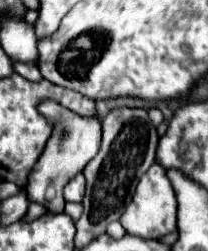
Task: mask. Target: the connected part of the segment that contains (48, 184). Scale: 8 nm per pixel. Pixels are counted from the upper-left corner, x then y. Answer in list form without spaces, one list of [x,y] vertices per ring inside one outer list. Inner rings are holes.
[[[41,100],[37,110],[45,120],[49,120],[49,118],[53,120],[53,132],[51,132],[51,138],[49,138],[41,158],[37,160],[37,164],[33,166],[33,170],[29,174],[29,184],[27,184],[25,192],[29,194],[31,202],[39,202],[39,204],[47,206],[49,212],[61,212],[65,206],[63,186],[77,172],[81,172],[87,166],[87,162],[99,152],[101,118],[97,114],[95,114],[95,118],[81,118],[79,114],[65,110],[59,102],[53,102],[53,100]]]

